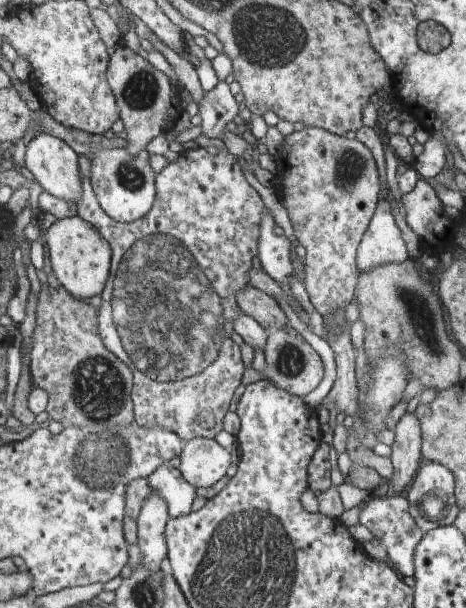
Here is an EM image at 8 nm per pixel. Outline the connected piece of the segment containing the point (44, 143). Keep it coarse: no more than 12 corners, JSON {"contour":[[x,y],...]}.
{"contour":[[48,133],[26,146],[24,166],[44,191],[76,206],[78,154]]}

